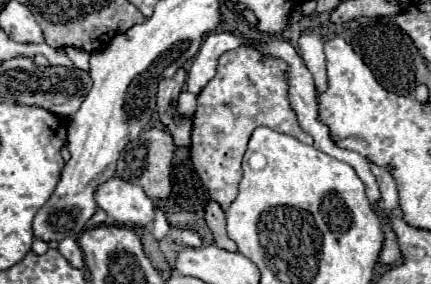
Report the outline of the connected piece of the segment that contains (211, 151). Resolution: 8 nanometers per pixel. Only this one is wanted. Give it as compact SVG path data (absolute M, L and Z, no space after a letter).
M240 45L218 59L214 79L198 95L198 107L192 119L190 159L202 185L210 191L210 199L216 201L222 211L226 211L238 195L242 157L256 127L264 125L276 133L292 135L302 143L314 143L314 139L298 125L296 111L288 101L286 73L288 63L284 59L266 55L250 45Z

